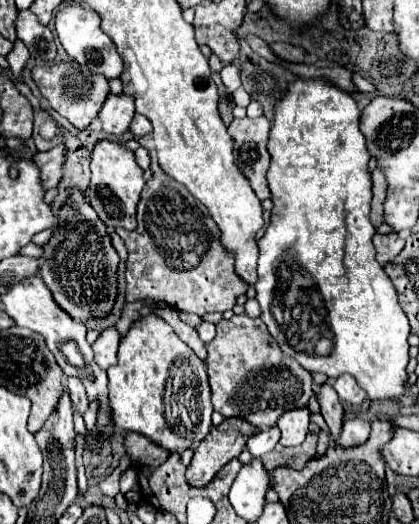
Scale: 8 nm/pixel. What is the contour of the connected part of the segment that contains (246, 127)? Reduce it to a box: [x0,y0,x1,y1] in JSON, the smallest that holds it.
[228,117,270,201]

